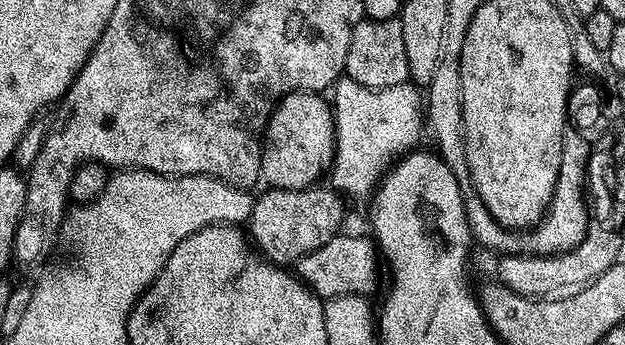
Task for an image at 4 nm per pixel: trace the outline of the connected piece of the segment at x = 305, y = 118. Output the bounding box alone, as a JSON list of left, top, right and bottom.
[261,92,335,188]

